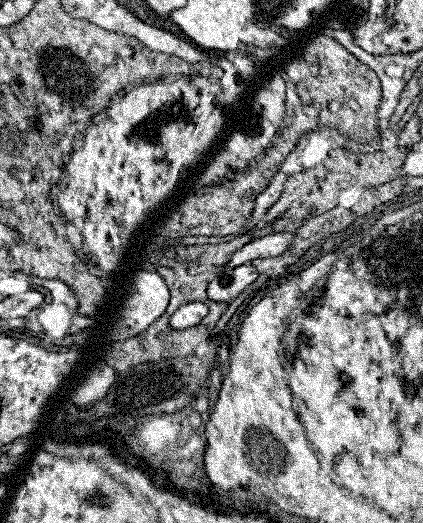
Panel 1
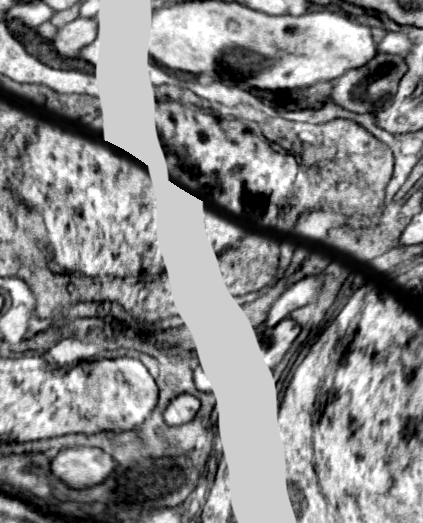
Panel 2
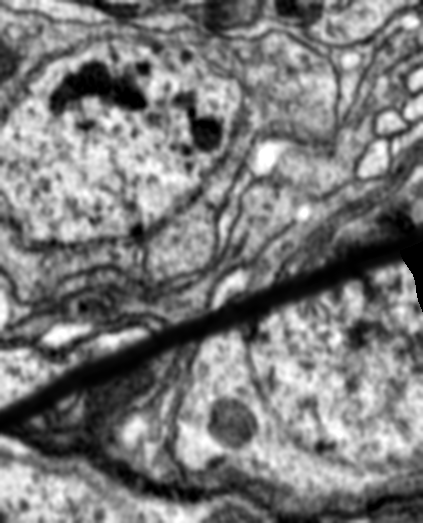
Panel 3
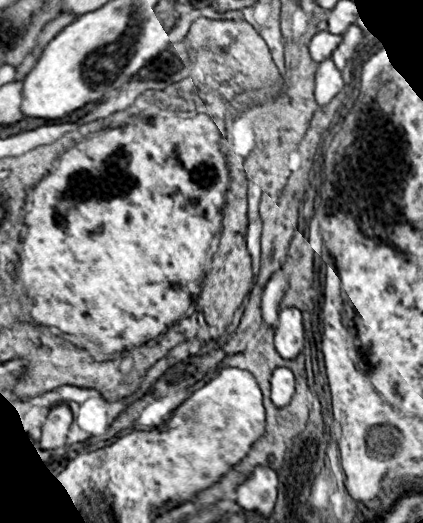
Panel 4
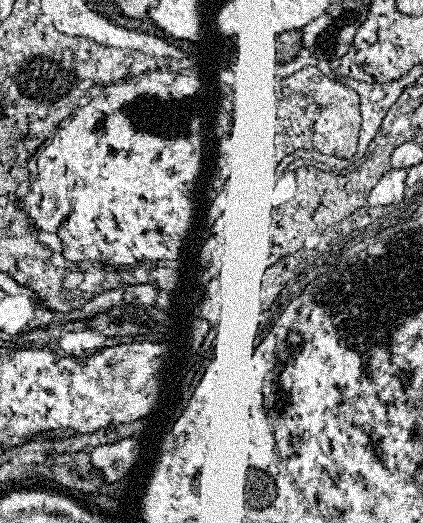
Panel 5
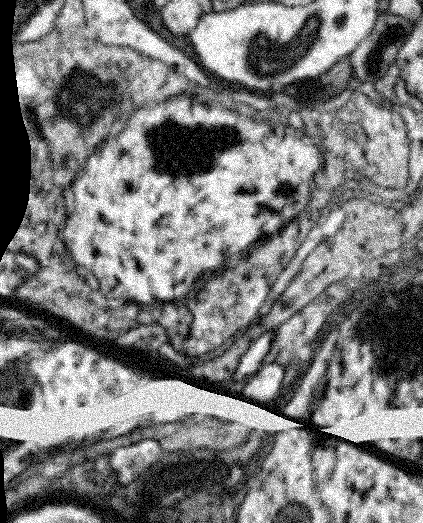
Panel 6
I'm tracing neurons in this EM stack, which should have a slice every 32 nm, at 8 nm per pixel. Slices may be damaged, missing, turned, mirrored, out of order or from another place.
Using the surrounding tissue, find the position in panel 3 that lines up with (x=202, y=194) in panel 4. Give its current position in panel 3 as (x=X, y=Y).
(x=196, y=148)

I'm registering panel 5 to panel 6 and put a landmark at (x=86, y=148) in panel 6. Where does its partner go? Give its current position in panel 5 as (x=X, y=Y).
(x=55, y=122)

